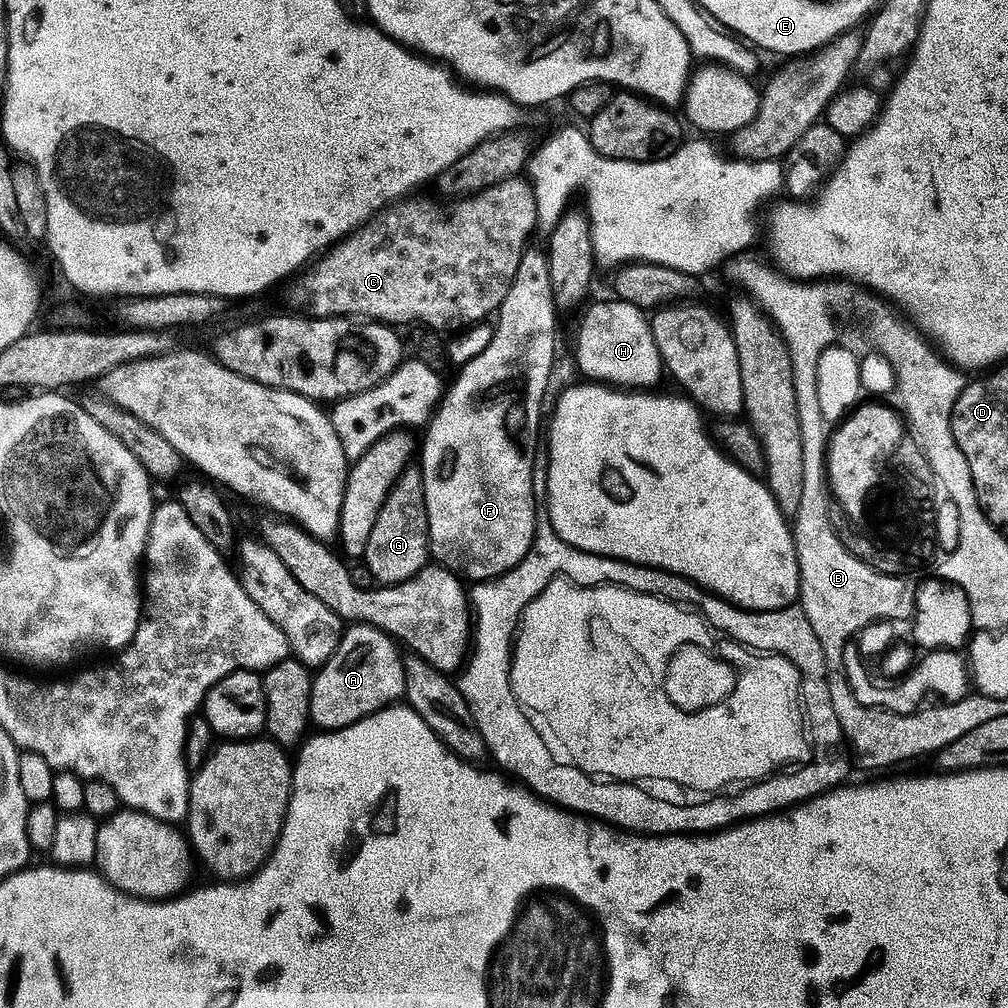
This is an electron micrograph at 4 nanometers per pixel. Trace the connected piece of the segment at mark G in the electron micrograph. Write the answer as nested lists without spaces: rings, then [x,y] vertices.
[[[409,466],[390,490],[362,560],[364,564],[368,563],[377,585],[401,584],[414,578],[423,568],[429,567],[431,546],[424,473],[419,467]]]

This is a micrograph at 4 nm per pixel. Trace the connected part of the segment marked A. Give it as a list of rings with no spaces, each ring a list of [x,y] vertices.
[[[353,623],[336,653],[315,677],[311,723],[325,732],[341,732],[376,712],[399,705],[408,694],[405,659],[401,645],[387,632],[373,624]]]

